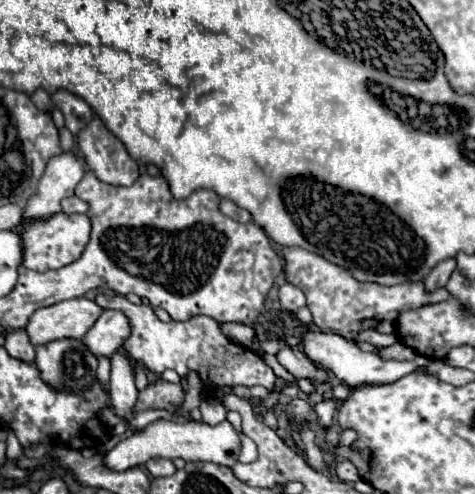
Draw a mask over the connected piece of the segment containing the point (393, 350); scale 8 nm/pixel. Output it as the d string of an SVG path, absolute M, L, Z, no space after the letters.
M397 340L393 346L381 348L381 350L379 350L379 356L381 356L383 360L413 360L417 354L415 354L409 346L405 346L403 342Z

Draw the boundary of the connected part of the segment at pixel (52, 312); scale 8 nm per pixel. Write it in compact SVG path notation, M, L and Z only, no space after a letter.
M71 298L35 310L23 330L33 346L43 346L63 338L81 340L101 312L103 310L89 298Z

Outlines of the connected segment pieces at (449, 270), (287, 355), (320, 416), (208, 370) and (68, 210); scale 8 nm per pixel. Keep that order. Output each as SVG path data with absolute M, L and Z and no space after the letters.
M443 260L441 264L437 264L437 268L433 268L433 272L425 278L425 292L435 292L437 288L443 288L449 282L455 266L455 260Z
M285 346L285 348L277 354L277 360L279 360L295 378L307 378L307 380L313 380L313 382L317 382L317 384L329 382L327 370L315 366L299 348Z
M325 400L325 402L321 402L321 404L317 404L317 406L315 406L317 422L323 426L323 430L329 430L329 428L331 428L331 420L333 420L335 406L337 406L337 402L335 402L335 400Z
M97 294L95 302L103 310L119 310L129 318L131 336L125 340L123 348L131 360L157 376L167 368L173 368L181 378L187 378L189 372L197 372L207 396L211 396L221 386L265 386L267 390L273 390L275 386L277 376L263 362L263 358L257 352L231 342L223 334L221 322L209 316L195 316L187 322L161 322L151 306L131 304L125 296L119 294Z
M77 196L65 198L65 204L61 204L65 214L75 214L75 212L87 212L87 204L83 200L79 200Z

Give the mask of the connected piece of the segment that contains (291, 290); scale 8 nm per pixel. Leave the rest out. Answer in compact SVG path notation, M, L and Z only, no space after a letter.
M287 282L287 284L283 284L279 288L279 304L287 312L297 312L299 308L307 306L307 298L305 298L305 294L297 286Z

